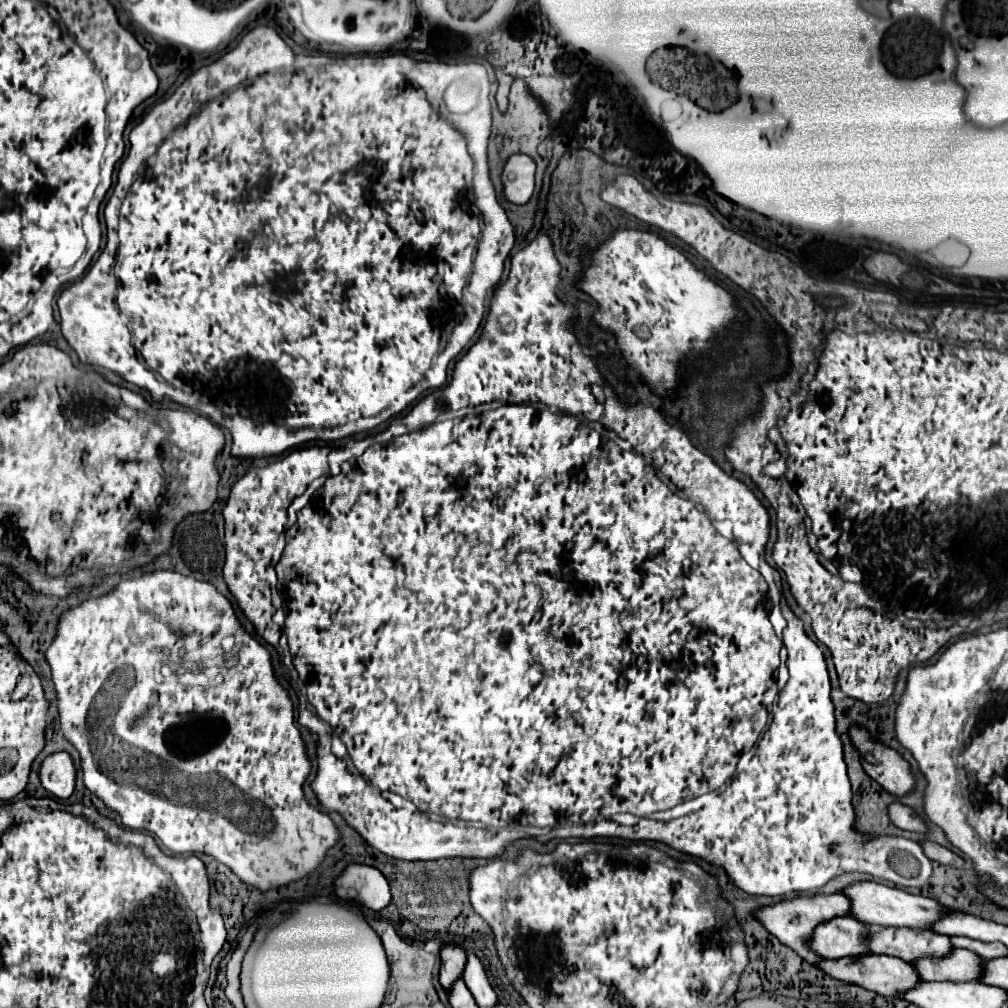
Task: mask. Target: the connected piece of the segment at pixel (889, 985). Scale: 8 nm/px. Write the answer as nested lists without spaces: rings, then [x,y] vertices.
[[[866,954],[866,956],[854,956],[854,958],[844,956],[840,960],[824,960],[824,964],[816,964],[816,968],[820,968],[824,974],[840,982],[856,984],[856,986],[862,986],[866,990],[872,990],[876,994],[890,996],[890,998],[898,998],[900,992],[914,988],[918,982],[918,974],[910,964],[906,964],[904,960],[896,960],[894,956],[880,956],[880,954]]]

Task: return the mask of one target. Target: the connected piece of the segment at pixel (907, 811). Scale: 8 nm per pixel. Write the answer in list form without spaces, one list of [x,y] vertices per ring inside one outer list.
[[[892,804],[892,808],[888,808],[888,816],[892,816],[892,822],[902,828],[902,830],[912,830],[912,832],[926,832],[926,824],[916,816],[916,812],[906,806],[906,804]]]

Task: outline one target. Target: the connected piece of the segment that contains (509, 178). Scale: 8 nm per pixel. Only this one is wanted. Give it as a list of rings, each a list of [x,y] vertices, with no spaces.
[[[512,154],[502,170],[502,186],[506,200],[514,204],[526,204],[534,190],[536,164],[526,154]]]

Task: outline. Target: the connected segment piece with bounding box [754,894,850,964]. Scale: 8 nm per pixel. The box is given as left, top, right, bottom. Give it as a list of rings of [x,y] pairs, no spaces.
[[[816,894],[816,896],[798,896],[792,900],[782,900],[772,906],[762,906],[762,908],[758,908],[758,912],[754,916],[782,944],[788,944],[804,960],[808,960],[810,964],[816,964],[816,962],[820,962],[820,956],[816,956],[806,944],[812,930],[818,926],[818,922],[826,922],[826,920],[832,920],[834,916],[848,916],[848,914],[850,914],[850,902],[846,896],[842,896],[842,894]]]

